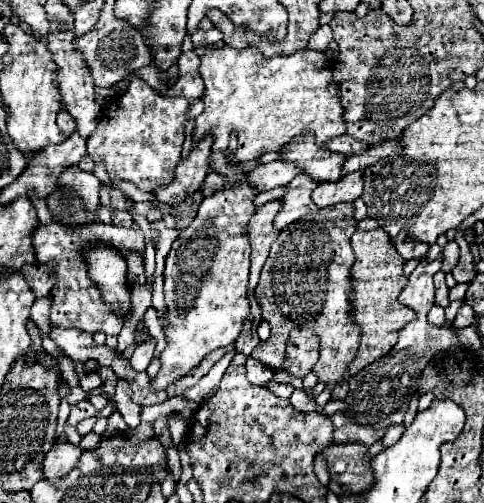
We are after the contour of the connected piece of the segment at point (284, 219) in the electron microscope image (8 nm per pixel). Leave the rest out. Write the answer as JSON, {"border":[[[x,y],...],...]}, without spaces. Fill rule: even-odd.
{"border":[[[298,175],[296,179],[292,179],[286,185],[286,195],[282,197],[284,207],[274,219],[274,225],[278,229],[284,229],[290,223],[298,221],[300,217],[318,211],[316,203],[312,201],[312,191],[316,189],[316,185],[318,185],[318,181],[310,179],[310,175]]]}

